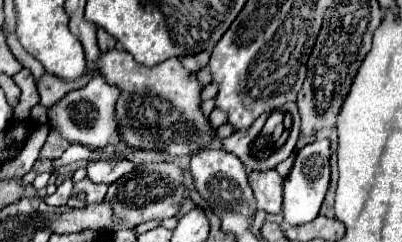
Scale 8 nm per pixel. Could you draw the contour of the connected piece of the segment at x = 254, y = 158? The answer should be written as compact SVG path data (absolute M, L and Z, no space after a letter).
M264 114L264 120L262 118L256 120L248 130L238 130L238 132L234 132L232 136L228 136L222 142L222 148L226 152L238 156L248 172L276 168L276 164L280 164L282 160L286 160L292 154L294 146L296 146L296 140L298 140L298 122L292 122L290 136L284 142L284 146L270 150L270 146L260 144L258 140L260 140L260 132L264 128L266 118L268 118L268 114Z

